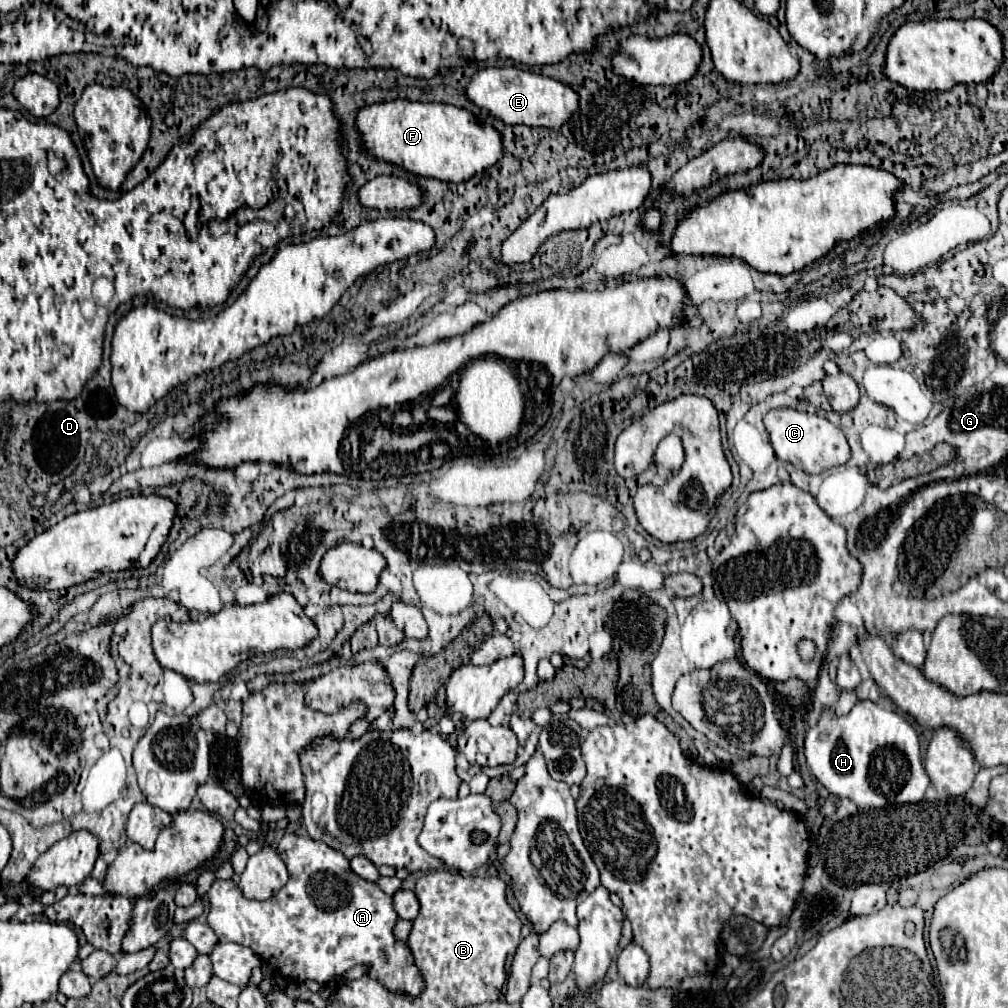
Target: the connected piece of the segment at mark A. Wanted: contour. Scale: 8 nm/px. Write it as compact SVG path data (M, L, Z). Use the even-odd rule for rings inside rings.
M285 834L277 846L277 852L287 864L289 882L269 900L245 898L233 880L213 882L211 890L207 892L211 902L207 922L217 934L219 942L237 942L251 948L257 956L261 956L261 960L273 964L275 970L287 980L305 982L307 978L311 978L319 984L327 984L335 974L345 974L357 964L369 964L369 974L379 978L379 982L383 982L383 986L387 986L389 990L409 994L419 994L419 990L423 990L423 980L419 978L419 972L411 962L411 952L407 950L407 946L397 944L393 938L397 914L393 910L391 896L381 892L375 882L359 878L351 870L349 860L341 850L327 846L321 840Z

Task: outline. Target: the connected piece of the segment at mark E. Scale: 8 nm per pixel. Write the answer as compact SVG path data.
M485 68L473 74L465 90L467 100L475 102L475 106L485 108L497 120L505 124L525 124L525 126L543 126L543 128L559 128L573 112L577 102L575 90L563 86L561 82L525 72L521 68Z

